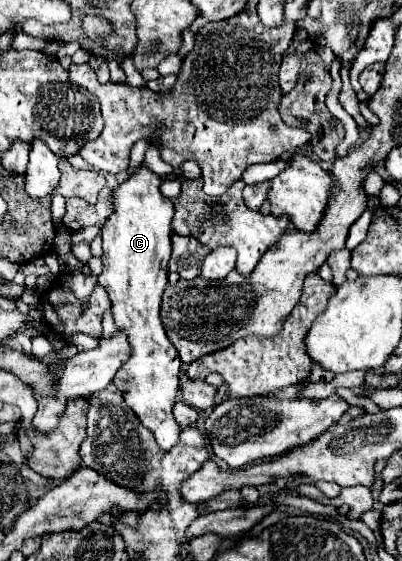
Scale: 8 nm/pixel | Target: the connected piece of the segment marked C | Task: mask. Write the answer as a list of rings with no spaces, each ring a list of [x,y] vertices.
[[[140,168],[116,188],[114,214],[102,226],[104,238],[104,270],[98,276],[98,284],[108,292],[112,302],[112,318],[120,332],[126,334],[130,344],[130,358],[118,368],[114,384],[122,390],[126,404],[134,410],[140,422],[152,430],[156,444],[162,452],[168,452],[182,432],[172,414],[176,392],[180,386],[180,356],[164,334],[158,310],[162,292],[168,284],[168,260],[170,260],[170,234],[172,234],[172,202],[160,194],[162,178],[148,168]]]

